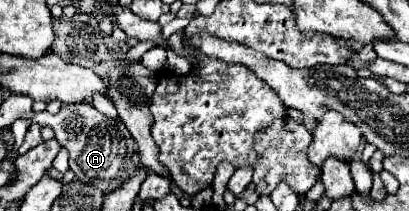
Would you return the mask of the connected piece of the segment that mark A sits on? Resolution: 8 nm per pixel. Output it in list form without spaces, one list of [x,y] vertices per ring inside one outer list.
[[[87,103],[77,105],[61,105],[59,113],[51,115],[47,111],[33,113],[33,123],[47,125],[55,131],[57,141],[69,149],[69,167],[77,175],[79,181],[99,187],[103,193],[117,189],[125,179],[133,175],[131,155],[135,153],[135,141],[131,133],[125,129],[125,123],[119,119],[111,119]]]

